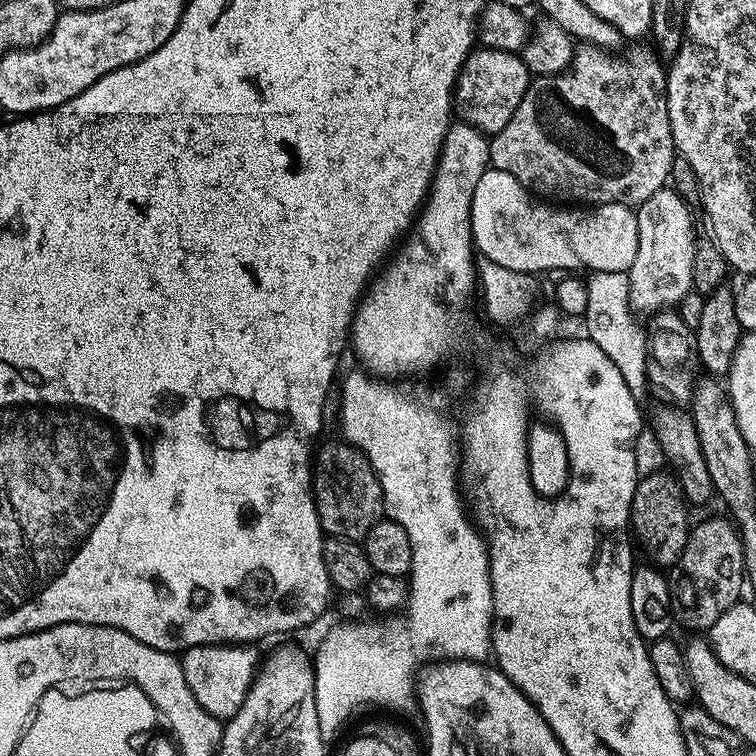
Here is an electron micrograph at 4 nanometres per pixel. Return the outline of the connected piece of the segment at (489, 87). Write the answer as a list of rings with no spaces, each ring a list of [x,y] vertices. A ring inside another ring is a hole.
[[[477,47],[469,52],[456,78],[454,108],[463,123],[485,134],[495,134],[510,122],[530,83],[530,73],[517,53]]]

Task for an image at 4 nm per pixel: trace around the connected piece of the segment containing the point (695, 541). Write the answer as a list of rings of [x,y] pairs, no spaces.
[[[727,519],[724,520],[704,520],[701,524],[693,523],[686,546],[678,562],[670,569],[668,593],[672,603],[672,618],[679,627],[681,624],[684,628],[701,628],[701,630],[712,628],[714,622],[718,622],[718,618],[722,618],[722,614],[726,614],[726,610],[730,610],[730,606],[734,606],[741,599],[740,591],[745,591],[744,551],[740,533]]]

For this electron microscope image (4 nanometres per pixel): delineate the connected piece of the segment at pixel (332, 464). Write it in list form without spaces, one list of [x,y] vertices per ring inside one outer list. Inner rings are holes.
[[[348,442],[319,445],[314,456],[312,497],[316,499],[316,513],[320,527],[329,536],[345,536],[363,541],[364,535],[381,519],[384,495],[380,480],[370,462],[359,448]]]

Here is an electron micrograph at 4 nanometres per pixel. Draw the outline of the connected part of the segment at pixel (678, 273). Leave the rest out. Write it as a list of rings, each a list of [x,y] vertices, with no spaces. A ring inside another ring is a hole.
[[[665,186],[650,194],[650,198],[646,198],[646,202],[642,202],[635,209],[635,213],[638,222],[638,254],[634,254],[634,262],[627,270],[630,286],[629,302],[632,303],[632,309],[636,314],[642,312],[655,314],[679,305],[680,299],[693,291],[692,275],[698,247],[696,228],[692,225],[694,212],[671,186]]]

